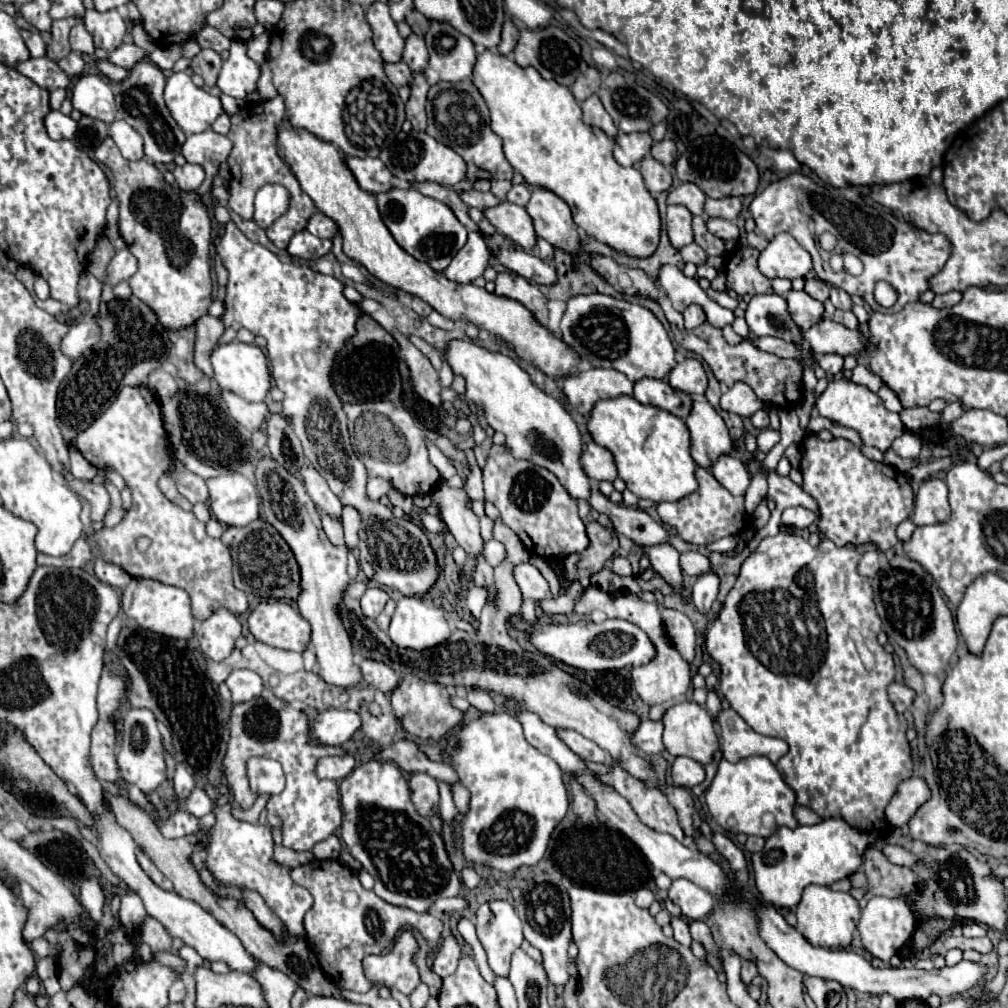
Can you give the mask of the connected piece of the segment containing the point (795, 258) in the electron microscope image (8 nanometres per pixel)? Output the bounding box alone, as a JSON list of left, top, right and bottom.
[759,232,811,278]

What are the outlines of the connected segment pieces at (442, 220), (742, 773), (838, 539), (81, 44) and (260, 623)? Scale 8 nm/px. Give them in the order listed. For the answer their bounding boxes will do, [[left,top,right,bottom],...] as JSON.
[[377,188,467,272],[705,756,797,838],[801,434,913,554],[69,22,95,56],[249,602,311,652]]

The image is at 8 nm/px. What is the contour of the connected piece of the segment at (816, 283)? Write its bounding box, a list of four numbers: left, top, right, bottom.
[805,278,829,302]

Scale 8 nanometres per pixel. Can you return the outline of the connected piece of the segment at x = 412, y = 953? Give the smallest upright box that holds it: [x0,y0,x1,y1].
[363,928,421,996]

